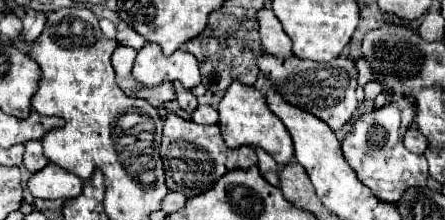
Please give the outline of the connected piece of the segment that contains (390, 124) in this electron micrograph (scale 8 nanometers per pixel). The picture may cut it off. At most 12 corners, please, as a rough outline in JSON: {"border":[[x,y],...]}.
{"border":[[413,97],[361,115],[341,143],[357,179],[385,203],[425,187],[407,151]]}

